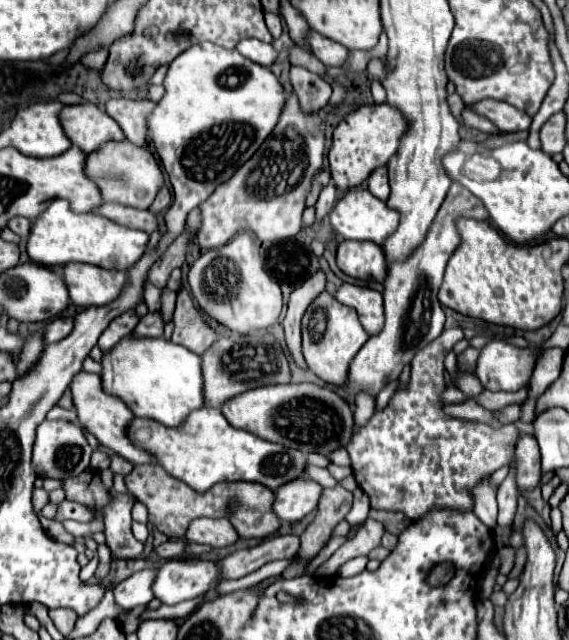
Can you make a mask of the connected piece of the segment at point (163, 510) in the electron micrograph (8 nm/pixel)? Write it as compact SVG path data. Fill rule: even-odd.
M141 464L135 466L133 472L125 478L125 484L129 492L147 506L149 510L149 524L153 524L161 534L169 538L183 538L187 532L187 526L195 518L229 518L229 522L235 526L241 538L265 538L279 530L281 520L273 512L275 492L267 486L261 486L259 482L221 482L217 486L211 486L207 492L197 492L185 482L171 478L165 474L157 464ZM237 502L233 510L229 510L229 504Z

